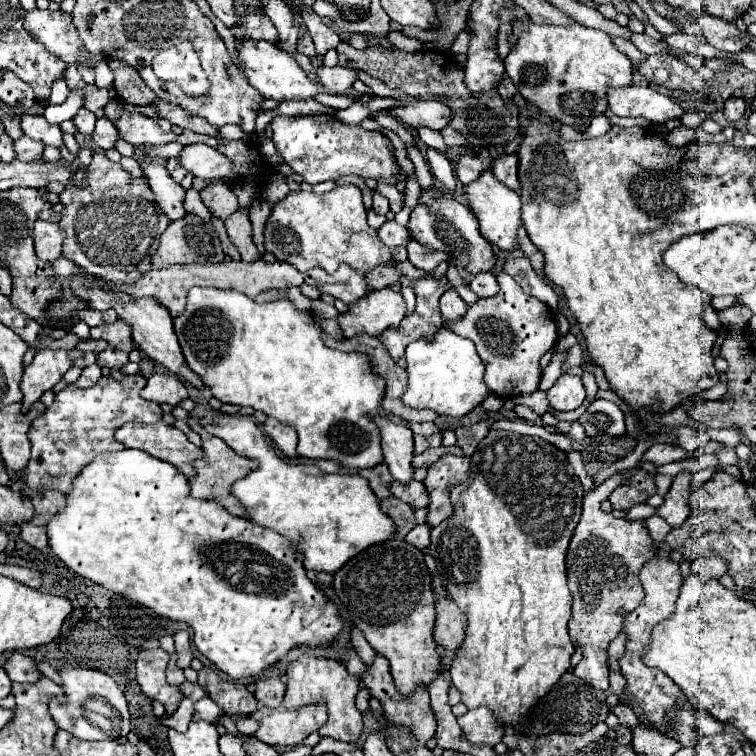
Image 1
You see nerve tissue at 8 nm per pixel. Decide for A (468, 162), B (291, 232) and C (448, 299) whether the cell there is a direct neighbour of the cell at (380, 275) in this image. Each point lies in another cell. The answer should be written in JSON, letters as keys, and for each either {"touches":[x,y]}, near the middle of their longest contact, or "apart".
{"A":"apart","B":{"touches":[377,265]},"C":"apart"}

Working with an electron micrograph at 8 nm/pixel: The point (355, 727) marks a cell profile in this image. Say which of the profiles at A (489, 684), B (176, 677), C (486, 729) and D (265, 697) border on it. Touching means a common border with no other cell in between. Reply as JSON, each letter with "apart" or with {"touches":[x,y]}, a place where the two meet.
{"A":"apart","B":"apart","C":"apart","D":{"touches":[285,690]}}

